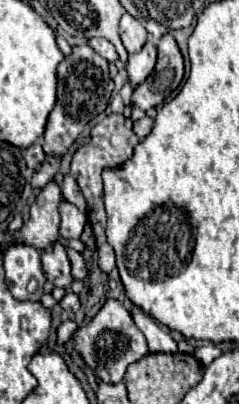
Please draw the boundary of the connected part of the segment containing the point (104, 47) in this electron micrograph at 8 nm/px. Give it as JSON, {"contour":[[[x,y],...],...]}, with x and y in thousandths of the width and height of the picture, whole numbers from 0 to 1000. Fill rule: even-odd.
{"contour":[[[381,94],[381,99],[372,99],[372,114],[381,114],[414,139],[431,139],[431,144],[456,149],[456,153],[481,153],[481,149],[498,144],[490,129],[481,129],[481,119],[473,119],[473,109],[456,109],[456,99]]]}

